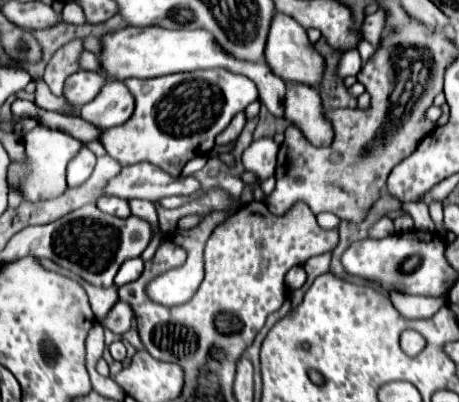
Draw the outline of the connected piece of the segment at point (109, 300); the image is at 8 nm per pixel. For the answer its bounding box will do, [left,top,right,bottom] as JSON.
[80,278,118,320]

